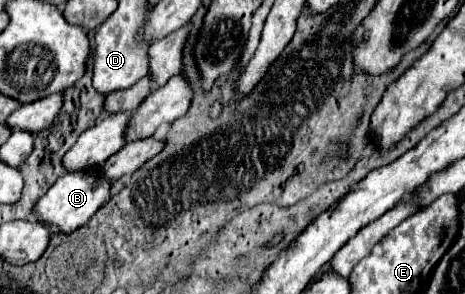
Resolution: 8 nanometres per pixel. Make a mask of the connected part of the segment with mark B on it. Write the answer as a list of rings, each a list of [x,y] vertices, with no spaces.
[[[94,170],[70,172],[70,174],[60,176],[54,182],[54,186],[36,202],[36,206],[32,208],[32,214],[40,224],[48,228],[54,226],[58,232],[70,234],[76,228],[84,226],[108,198],[110,198],[110,182],[102,180],[102,176],[98,176]]]

